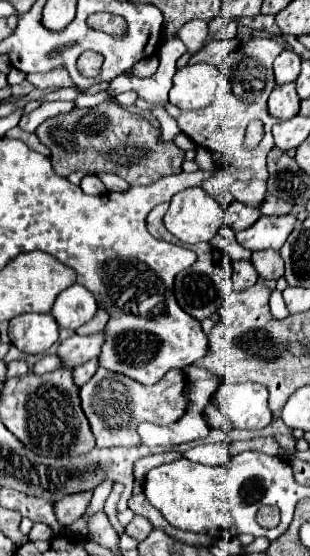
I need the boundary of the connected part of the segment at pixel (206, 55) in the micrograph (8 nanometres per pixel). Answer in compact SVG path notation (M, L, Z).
M234 37L234 39L222 39L222 41L212 39L204 49L200 49L198 53L194 53L190 57L190 63L192 65L196 65L196 63L210 63L210 65L218 67L240 45L242 45L242 39L238 39L238 37Z

